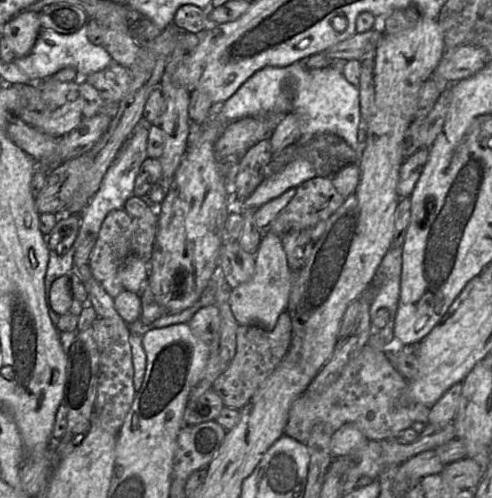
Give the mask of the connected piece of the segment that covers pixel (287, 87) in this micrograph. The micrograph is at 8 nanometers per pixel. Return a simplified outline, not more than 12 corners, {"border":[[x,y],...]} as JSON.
{"border":[[339,65],[255,72],[213,118],[294,113],[358,154],[359,86]]}

